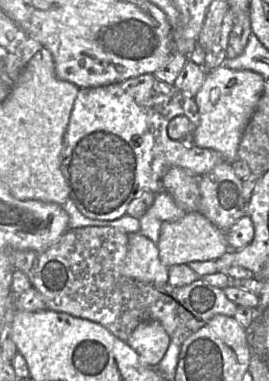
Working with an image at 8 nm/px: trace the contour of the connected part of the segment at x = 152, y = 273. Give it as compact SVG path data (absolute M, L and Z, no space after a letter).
M139 232L128 234L128 251L122 275L153 285L165 285L168 271L159 258L157 244Z

